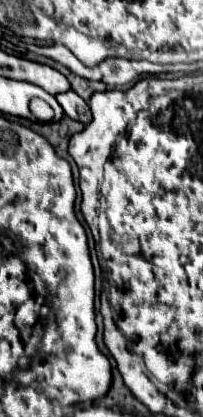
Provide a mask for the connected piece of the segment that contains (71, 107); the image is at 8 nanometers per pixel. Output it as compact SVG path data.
M73 90L63 92L63 94L57 94L57 102L61 104L61 108L65 110L65 114L71 120L79 120L83 124L87 124L91 120L91 112L89 112L87 102L83 98L79 98Z

